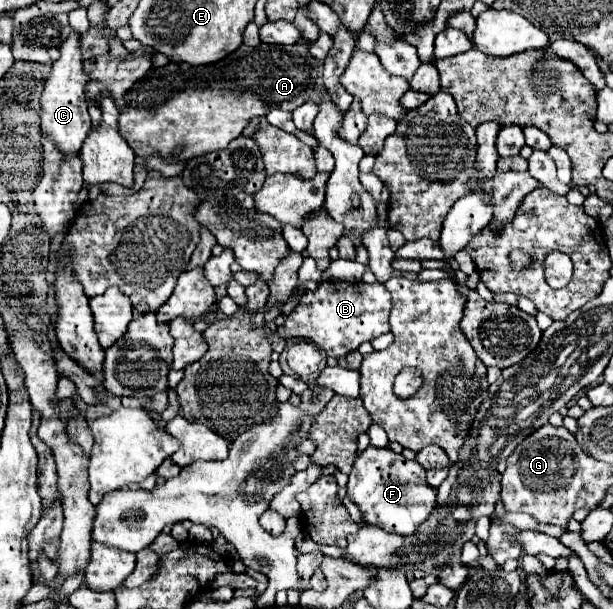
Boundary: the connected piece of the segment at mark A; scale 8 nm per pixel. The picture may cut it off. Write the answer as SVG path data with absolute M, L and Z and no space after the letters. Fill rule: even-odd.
M241 44L233 54L229 54L227 58L215 62L215 64L207 64L207 66L189 66L189 64L167 64L163 68L159 68L159 78L155 74L147 74L145 78L137 80L133 84L131 90L127 90L125 94L125 100L127 100L127 110L121 112L119 116L119 134L127 140L127 144L133 148L135 156L143 156L143 158L151 158L151 156L159 156L163 158L165 162L179 162L179 160L191 160L195 156L201 156L201 154L207 154L207 152L215 152L215 150L223 150L233 138L241 136L243 128L247 126L249 118L251 116L265 116L269 110L273 108L281 108L281 110L289 110L293 112L297 106L301 106L303 102L307 102L317 86L317 76L319 76L319 68L321 68L321 62L317 58L313 58L309 54L309 46L307 44L293 44L293 46L275 46L275 44L259 44L255 48L251 46L245 46ZM181 148L181 152L175 156L175 150Z

